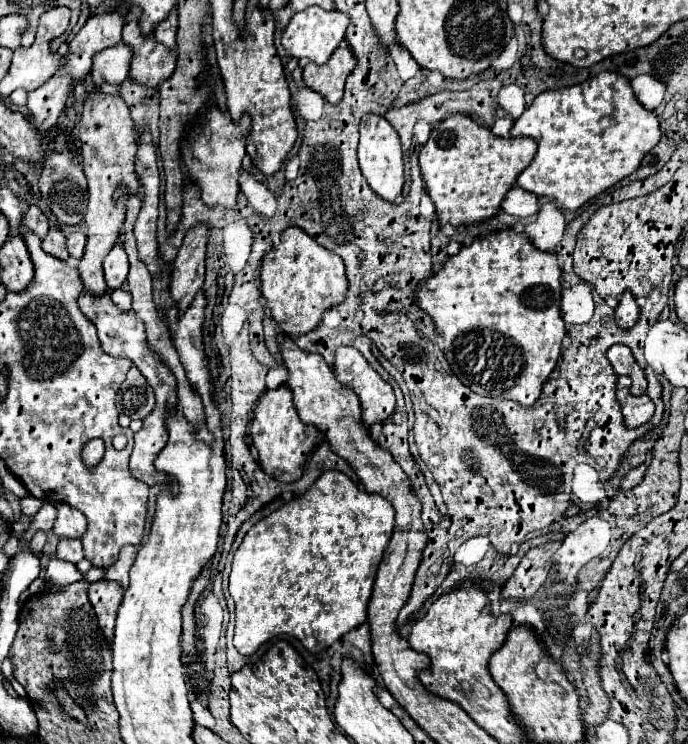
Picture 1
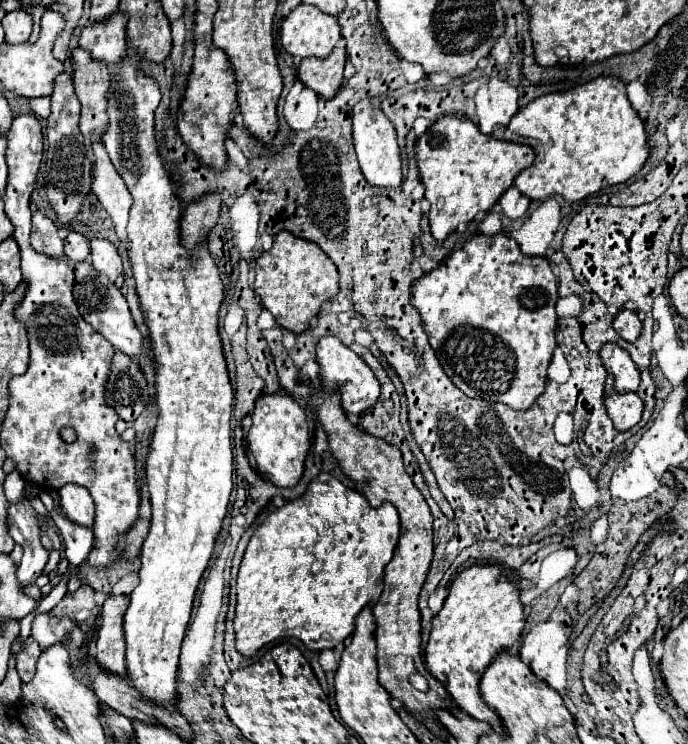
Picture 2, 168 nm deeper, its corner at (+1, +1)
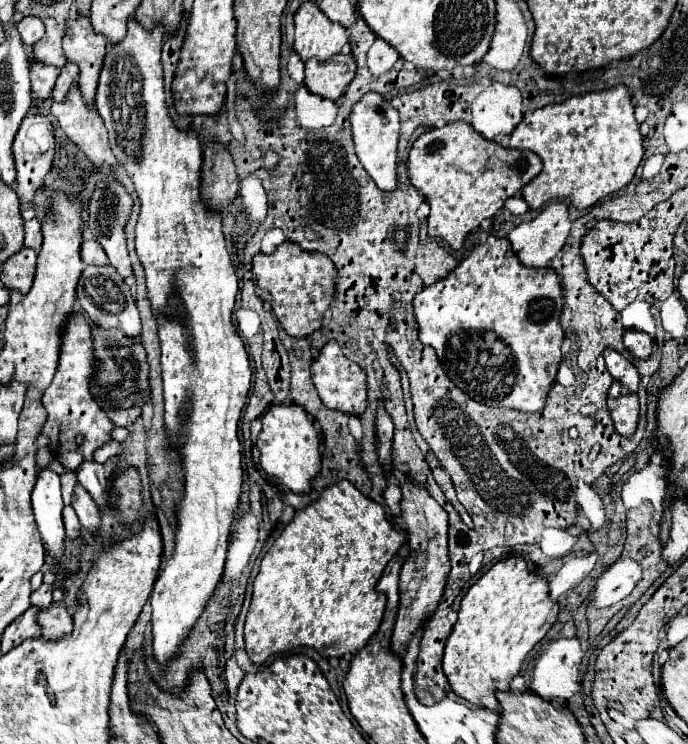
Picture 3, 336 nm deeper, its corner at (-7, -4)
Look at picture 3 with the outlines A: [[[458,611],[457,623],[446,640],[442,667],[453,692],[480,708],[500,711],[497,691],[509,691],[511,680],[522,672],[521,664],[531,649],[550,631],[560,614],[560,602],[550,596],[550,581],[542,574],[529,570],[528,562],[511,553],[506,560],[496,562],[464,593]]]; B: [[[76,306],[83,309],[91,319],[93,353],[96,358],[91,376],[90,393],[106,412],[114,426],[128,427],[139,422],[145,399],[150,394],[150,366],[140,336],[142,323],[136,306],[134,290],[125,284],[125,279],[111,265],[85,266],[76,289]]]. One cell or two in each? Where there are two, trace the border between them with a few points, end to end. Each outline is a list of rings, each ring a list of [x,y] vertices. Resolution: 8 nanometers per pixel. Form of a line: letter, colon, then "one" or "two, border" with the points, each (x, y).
A: one
B: two, border (91, 322), (106, 328), (117, 327), (127, 335), (139, 338)

